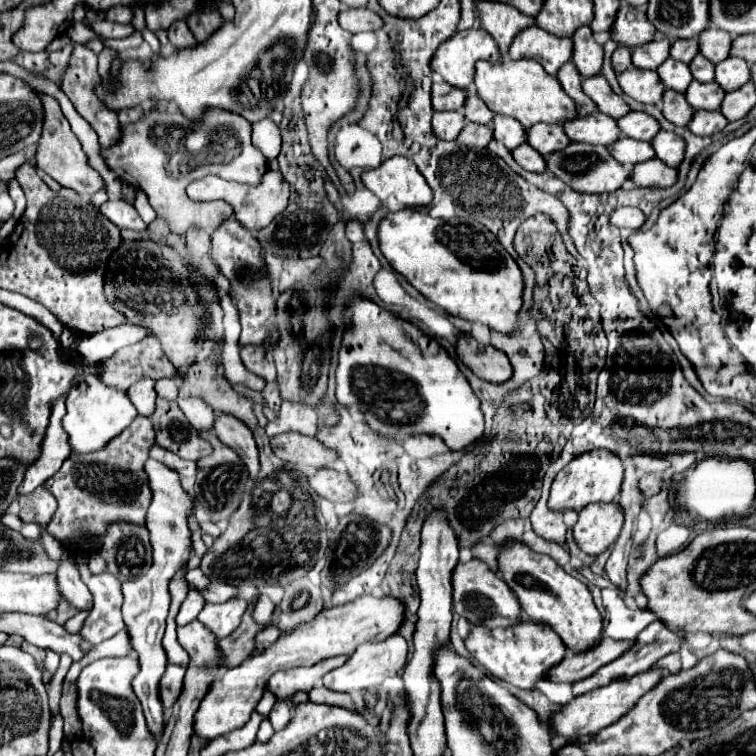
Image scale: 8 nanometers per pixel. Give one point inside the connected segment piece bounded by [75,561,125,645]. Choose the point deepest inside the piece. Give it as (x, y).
(104, 621)

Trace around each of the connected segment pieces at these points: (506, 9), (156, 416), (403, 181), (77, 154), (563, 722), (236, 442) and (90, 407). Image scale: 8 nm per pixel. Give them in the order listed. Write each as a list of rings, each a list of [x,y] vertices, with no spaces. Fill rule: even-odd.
[[[479,1],[477,5],[479,5],[479,15],[481,15],[483,29],[495,37],[503,57],[509,51],[513,39],[523,29],[537,25],[535,17],[523,15],[513,5],[497,3],[497,1]]]
[[[157,399],[151,423],[155,427],[155,443],[159,447],[165,447],[175,455],[191,461],[211,453],[211,443],[201,439],[197,431],[187,423],[183,411],[179,411],[177,401]]]
[[[391,157],[381,167],[365,171],[363,183],[381,201],[395,197],[403,207],[427,207],[433,201],[433,191],[427,187],[421,171],[411,159]]]
[[[39,93],[39,99],[43,103],[45,119],[43,119],[43,133],[41,133],[41,139],[37,143],[37,153],[35,153],[37,169],[53,177],[55,181],[59,181],[63,187],[81,191],[81,195],[93,195],[95,191],[103,189],[105,187],[103,179],[97,175],[97,171],[93,171],[89,167],[87,156],[83,149],[81,149],[81,143],[73,135],[67,119],[65,119],[65,115],[61,113],[61,107],[59,107],[57,99],[53,99],[53,97],[45,95],[45,93]],[[71,163],[75,163],[75,165],[71,165]]]
[[[655,667],[655,669],[649,669],[649,671],[643,671],[643,673],[637,673],[633,677],[627,677],[627,679],[619,679],[619,681],[613,681],[609,683],[607,687],[601,687],[601,689],[595,689],[587,695],[581,695],[581,697],[575,697],[571,703],[567,703],[557,715],[553,715],[553,729],[563,735],[563,737],[585,737],[585,735],[593,735],[593,733],[599,733],[601,729],[605,729],[607,725],[619,721],[625,713],[631,711],[631,707],[647,693],[651,691],[663,677],[663,669],[661,667]]]
[[[217,413],[215,433],[227,447],[231,447],[233,451],[239,453],[239,457],[245,461],[245,465],[249,469],[249,475],[257,477],[257,473],[259,473],[259,451],[257,451],[257,443],[253,439],[251,429],[231,415]]]
[[[85,375],[75,383],[67,395],[67,415],[63,417],[63,427],[69,433],[69,443],[73,451],[87,453],[97,451],[115,435],[119,435],[137,415],[135,405],[131,403],[127,391],[103,385],[97,377]]]

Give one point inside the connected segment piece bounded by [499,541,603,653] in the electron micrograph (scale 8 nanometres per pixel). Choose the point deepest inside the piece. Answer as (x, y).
(548, 595)

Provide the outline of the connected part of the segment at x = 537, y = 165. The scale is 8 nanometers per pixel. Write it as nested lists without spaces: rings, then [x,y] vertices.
[[[523,145],[523,147],[517,147],[513,151],[513,157],[515,161],[527,169],[527,171],[535,171],[535,173],[545,173],[547,171],[547,161],[543,155],[539,155],[539,151],[535,151],[531,145]]]

